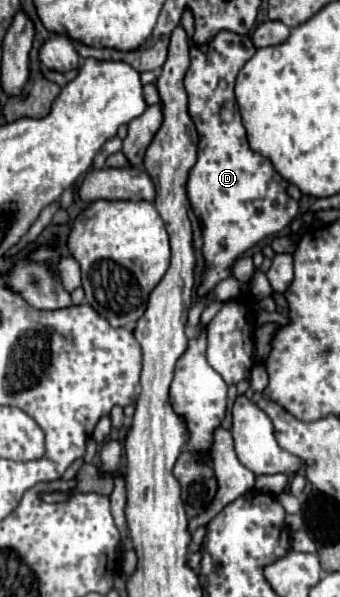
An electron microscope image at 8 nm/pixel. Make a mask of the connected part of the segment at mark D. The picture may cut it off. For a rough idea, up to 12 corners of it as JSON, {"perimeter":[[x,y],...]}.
{"perimeter":[[219,32],[185,74],[199,134],[187,194],[205,298],[299,214],[233,94],[255,54]]}

